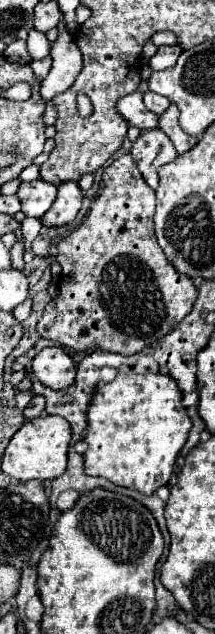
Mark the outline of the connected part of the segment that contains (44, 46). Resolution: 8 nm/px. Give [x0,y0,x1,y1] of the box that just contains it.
[26,29,50,59]

